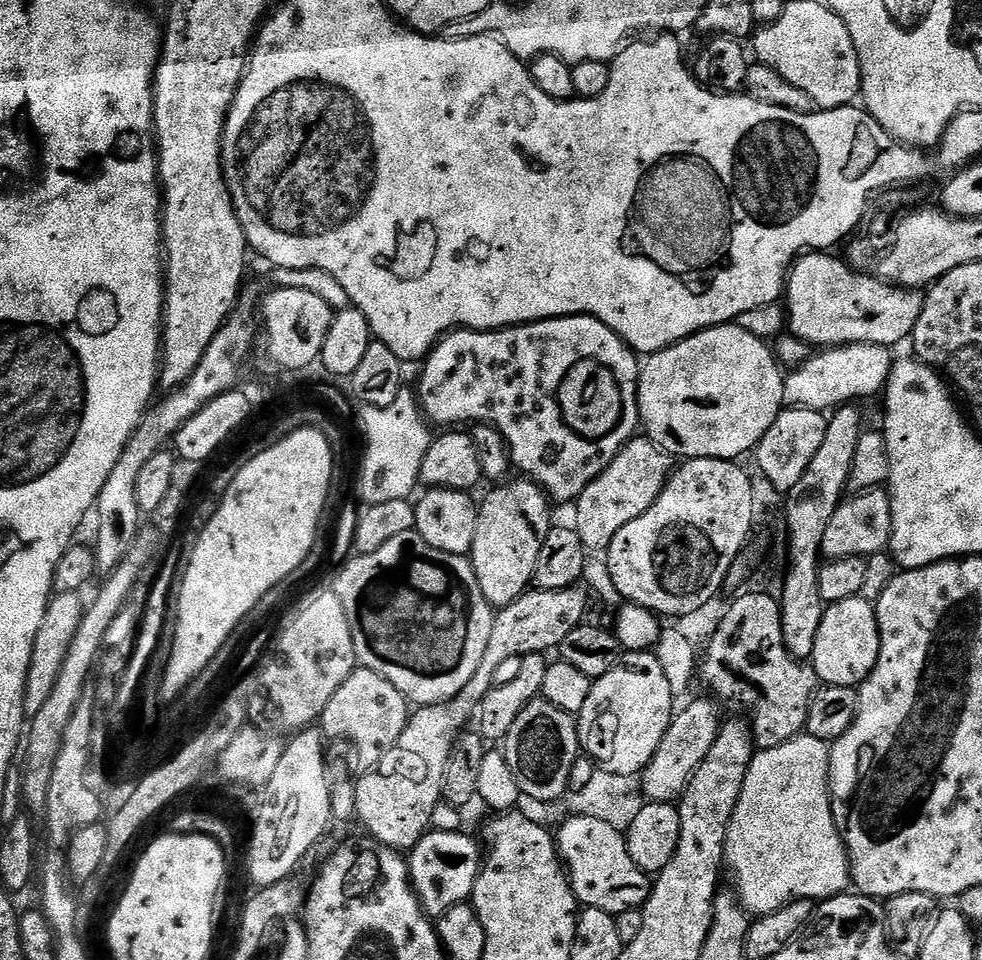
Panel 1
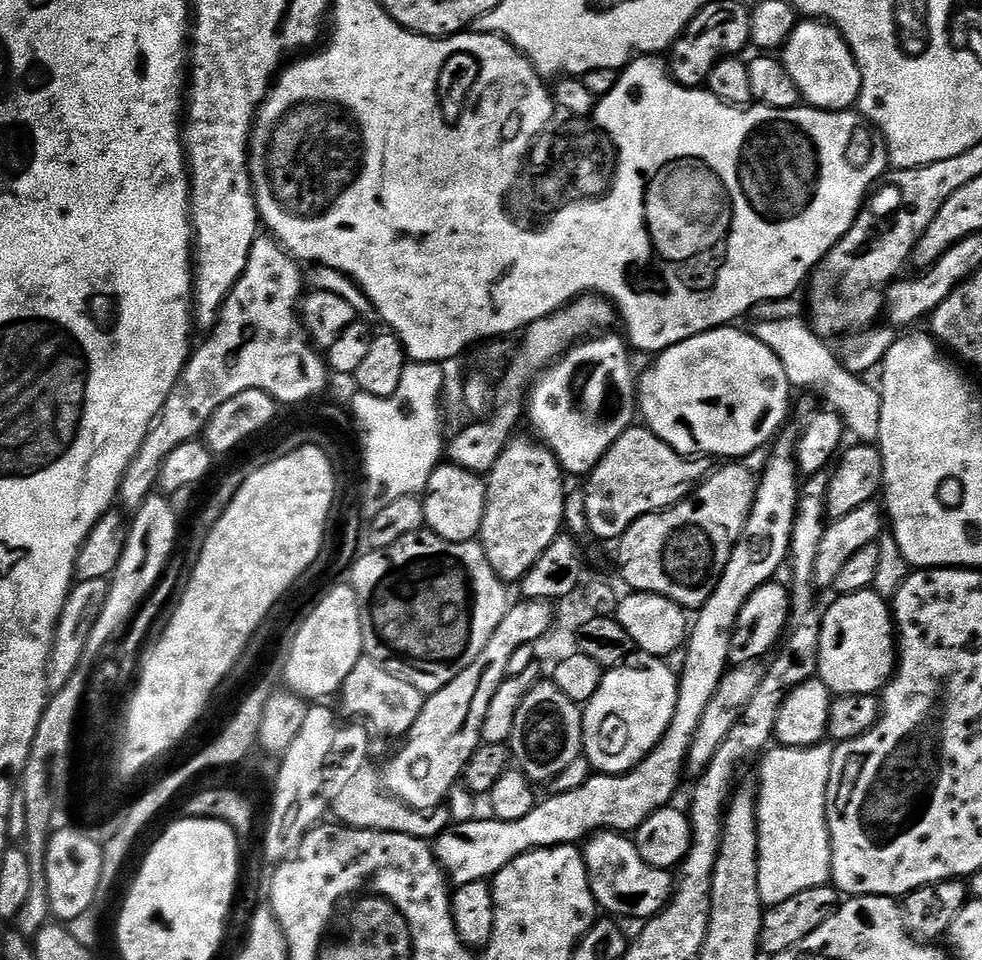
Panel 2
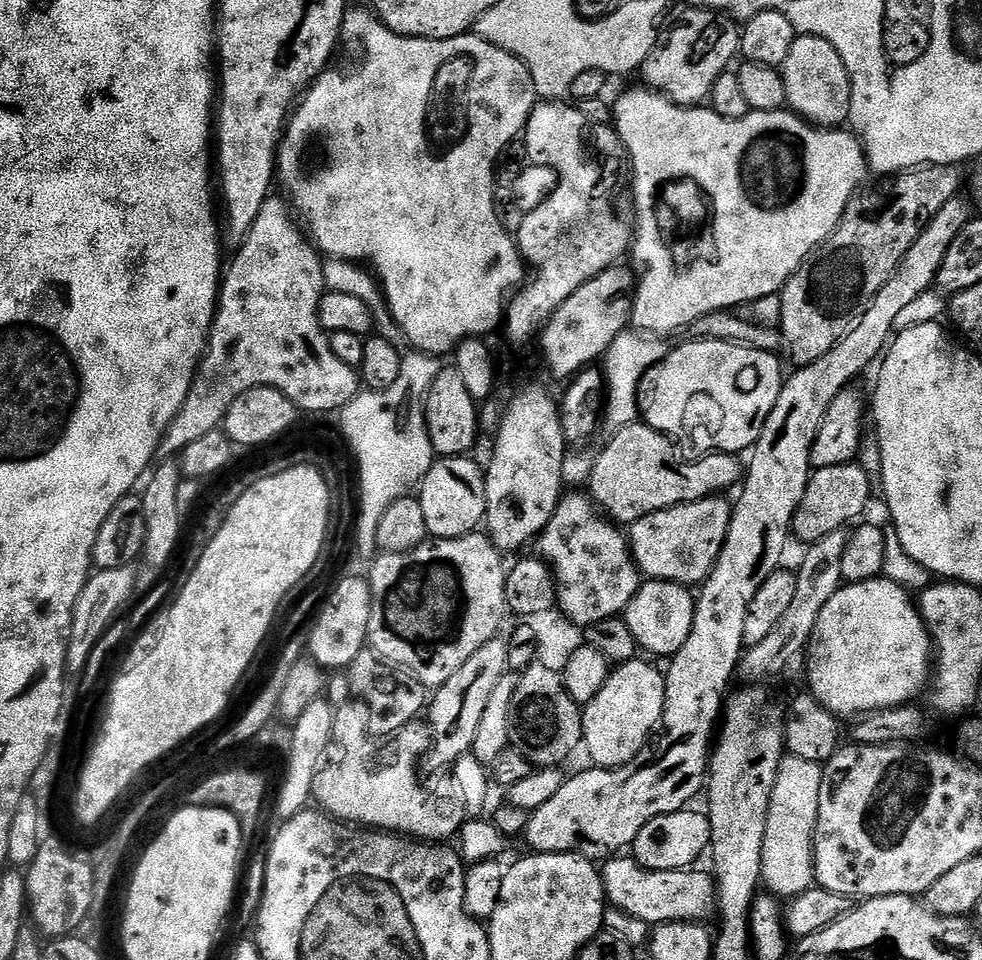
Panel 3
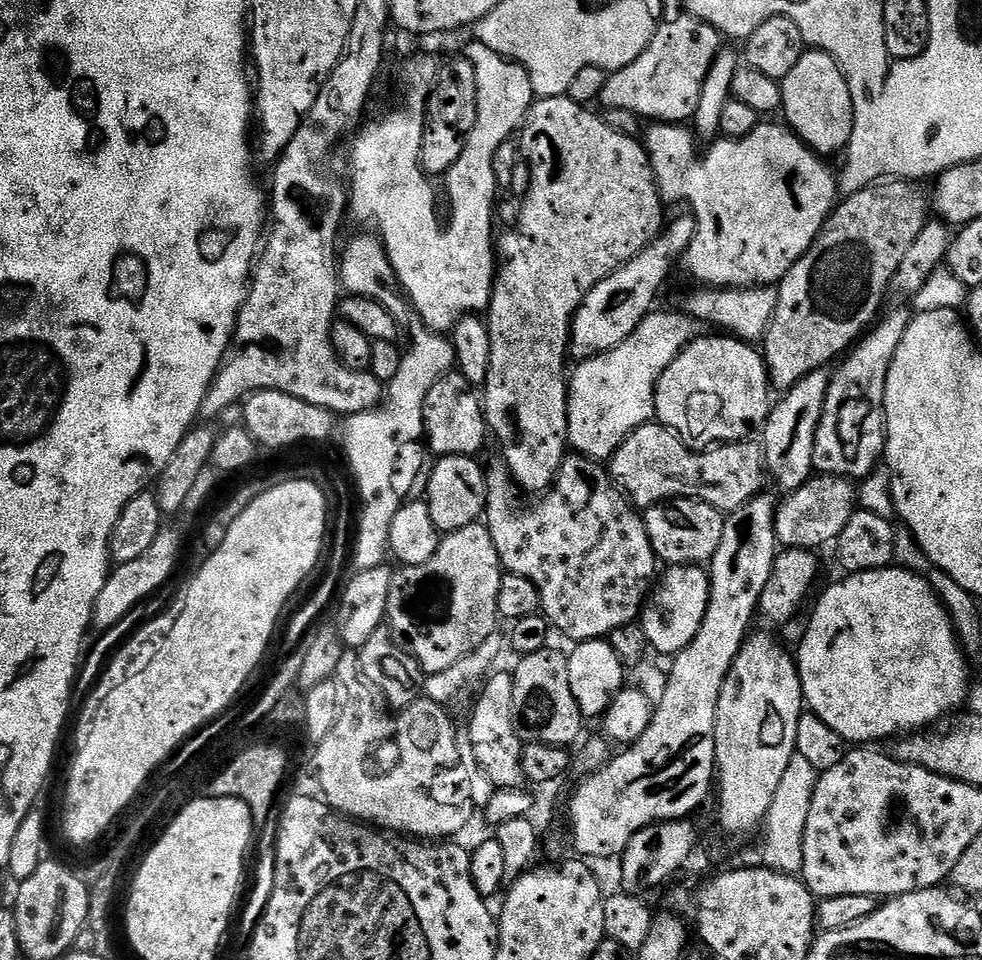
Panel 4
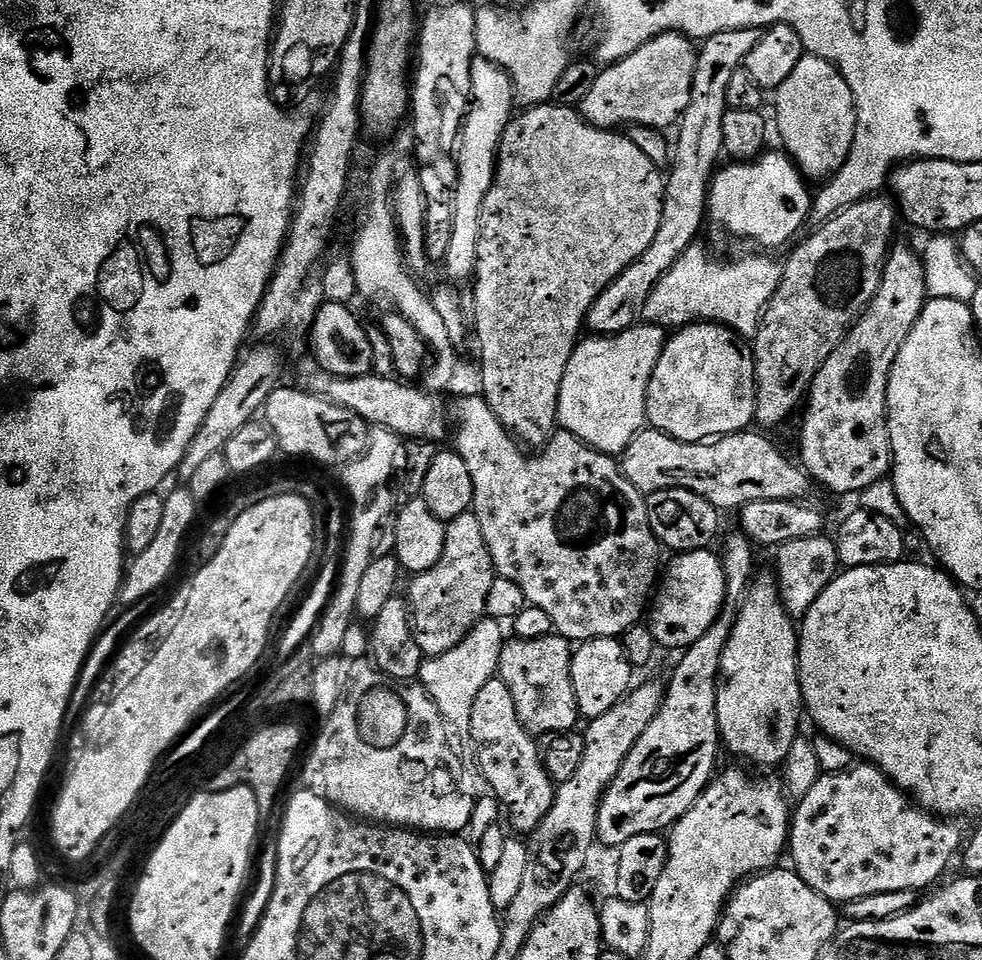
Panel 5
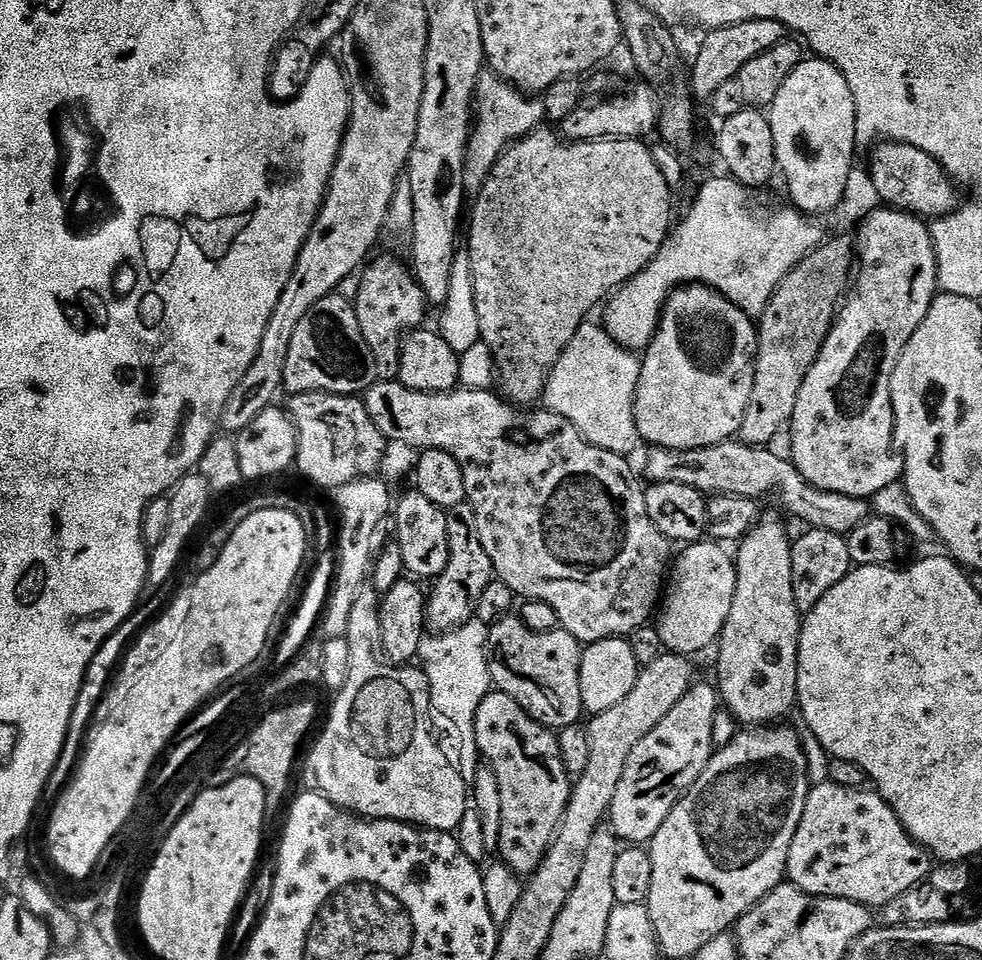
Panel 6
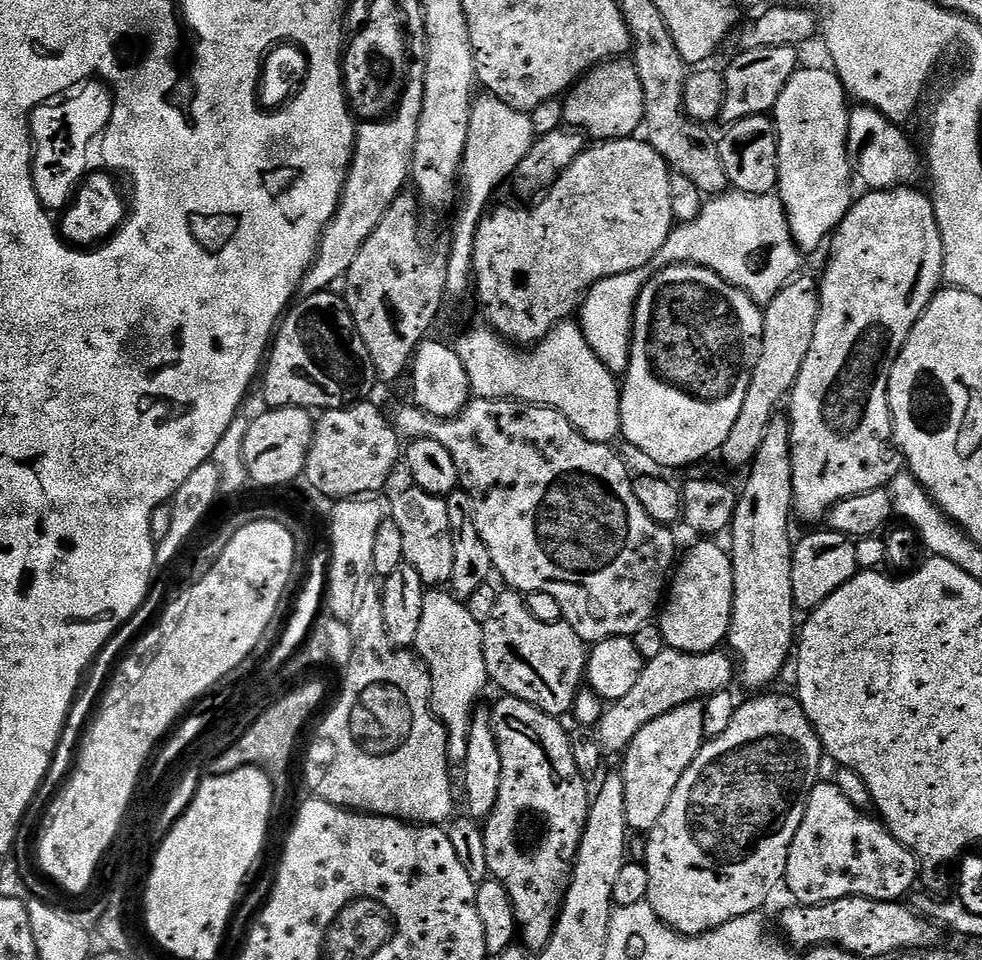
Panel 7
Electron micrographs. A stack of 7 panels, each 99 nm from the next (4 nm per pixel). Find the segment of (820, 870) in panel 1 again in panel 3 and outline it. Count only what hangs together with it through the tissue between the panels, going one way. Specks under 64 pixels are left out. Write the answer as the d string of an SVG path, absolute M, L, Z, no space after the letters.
M785 755L780 764L766 818L760 871L763 887L777 898L791 898L813 887L816 867L812 843L818 822L818 794L822 790L823 777L823 767L806 762L806 758Z

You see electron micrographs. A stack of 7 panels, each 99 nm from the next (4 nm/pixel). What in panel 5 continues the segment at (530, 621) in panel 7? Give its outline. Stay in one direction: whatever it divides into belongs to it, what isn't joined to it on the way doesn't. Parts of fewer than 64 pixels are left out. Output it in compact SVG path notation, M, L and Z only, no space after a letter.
M559 634L533 640L512 638L501 650L498 676L506 682L527 732L571 732L577 727L576 720L581 719L581 714L570 678L573 651L573 645Z

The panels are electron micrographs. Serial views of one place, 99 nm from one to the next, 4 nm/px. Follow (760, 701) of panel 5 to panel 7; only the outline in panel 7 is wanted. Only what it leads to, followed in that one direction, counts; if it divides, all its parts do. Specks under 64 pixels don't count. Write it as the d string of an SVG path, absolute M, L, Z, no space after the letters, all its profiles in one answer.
M777 414L773 416L772 422L766 432L766 438L762 438L762 446L758 446L758 454L753 458L746 475L748 475L748 481L745 482L744 489L742 487L739 489L736 501L736 517L732 519L730 525L730 533L732 532L730 555L732 557L732 573L734 574L734 602L732 603L732 625L728 631L726 644L738 661L738 680L741 680L748 688L756 688L752 690L764 690L767 689L764 688L767 684L772 684L779 678L780 671L784 668L784 663L787 660L789 663L790 657L794 652L794 641L798 636L798 620L796 624L798 609L794 602L794 590L792 589L792 549L794 547L794 536L788 533L788 523L794 520L794 509L792 507L792 479L794 478L794 470L792 469L792 429L787 415Z

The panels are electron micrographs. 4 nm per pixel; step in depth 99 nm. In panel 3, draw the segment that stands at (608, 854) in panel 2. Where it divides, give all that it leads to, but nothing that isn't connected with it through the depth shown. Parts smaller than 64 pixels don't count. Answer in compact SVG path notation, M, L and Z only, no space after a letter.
M620 854L615 858L603 861L602 875L604 878L604 895L607 903L625 912L625 917L640 920L646 926L661 924L677 924L683 920L689 922L707 921L708 915L716 912L716 881L707 871L697 870L650 870L636 863L635 859Z

